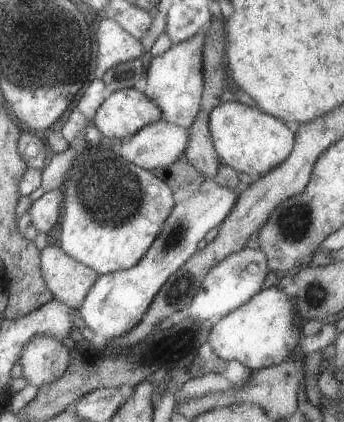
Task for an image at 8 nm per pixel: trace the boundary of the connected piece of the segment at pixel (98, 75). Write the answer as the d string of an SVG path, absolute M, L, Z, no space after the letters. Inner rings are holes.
M102 18L96 26L95 34L98 50L93 72L96 79L101 79L104 72L115 64L134 60L143 54L140 39L128 34L112 18Z

